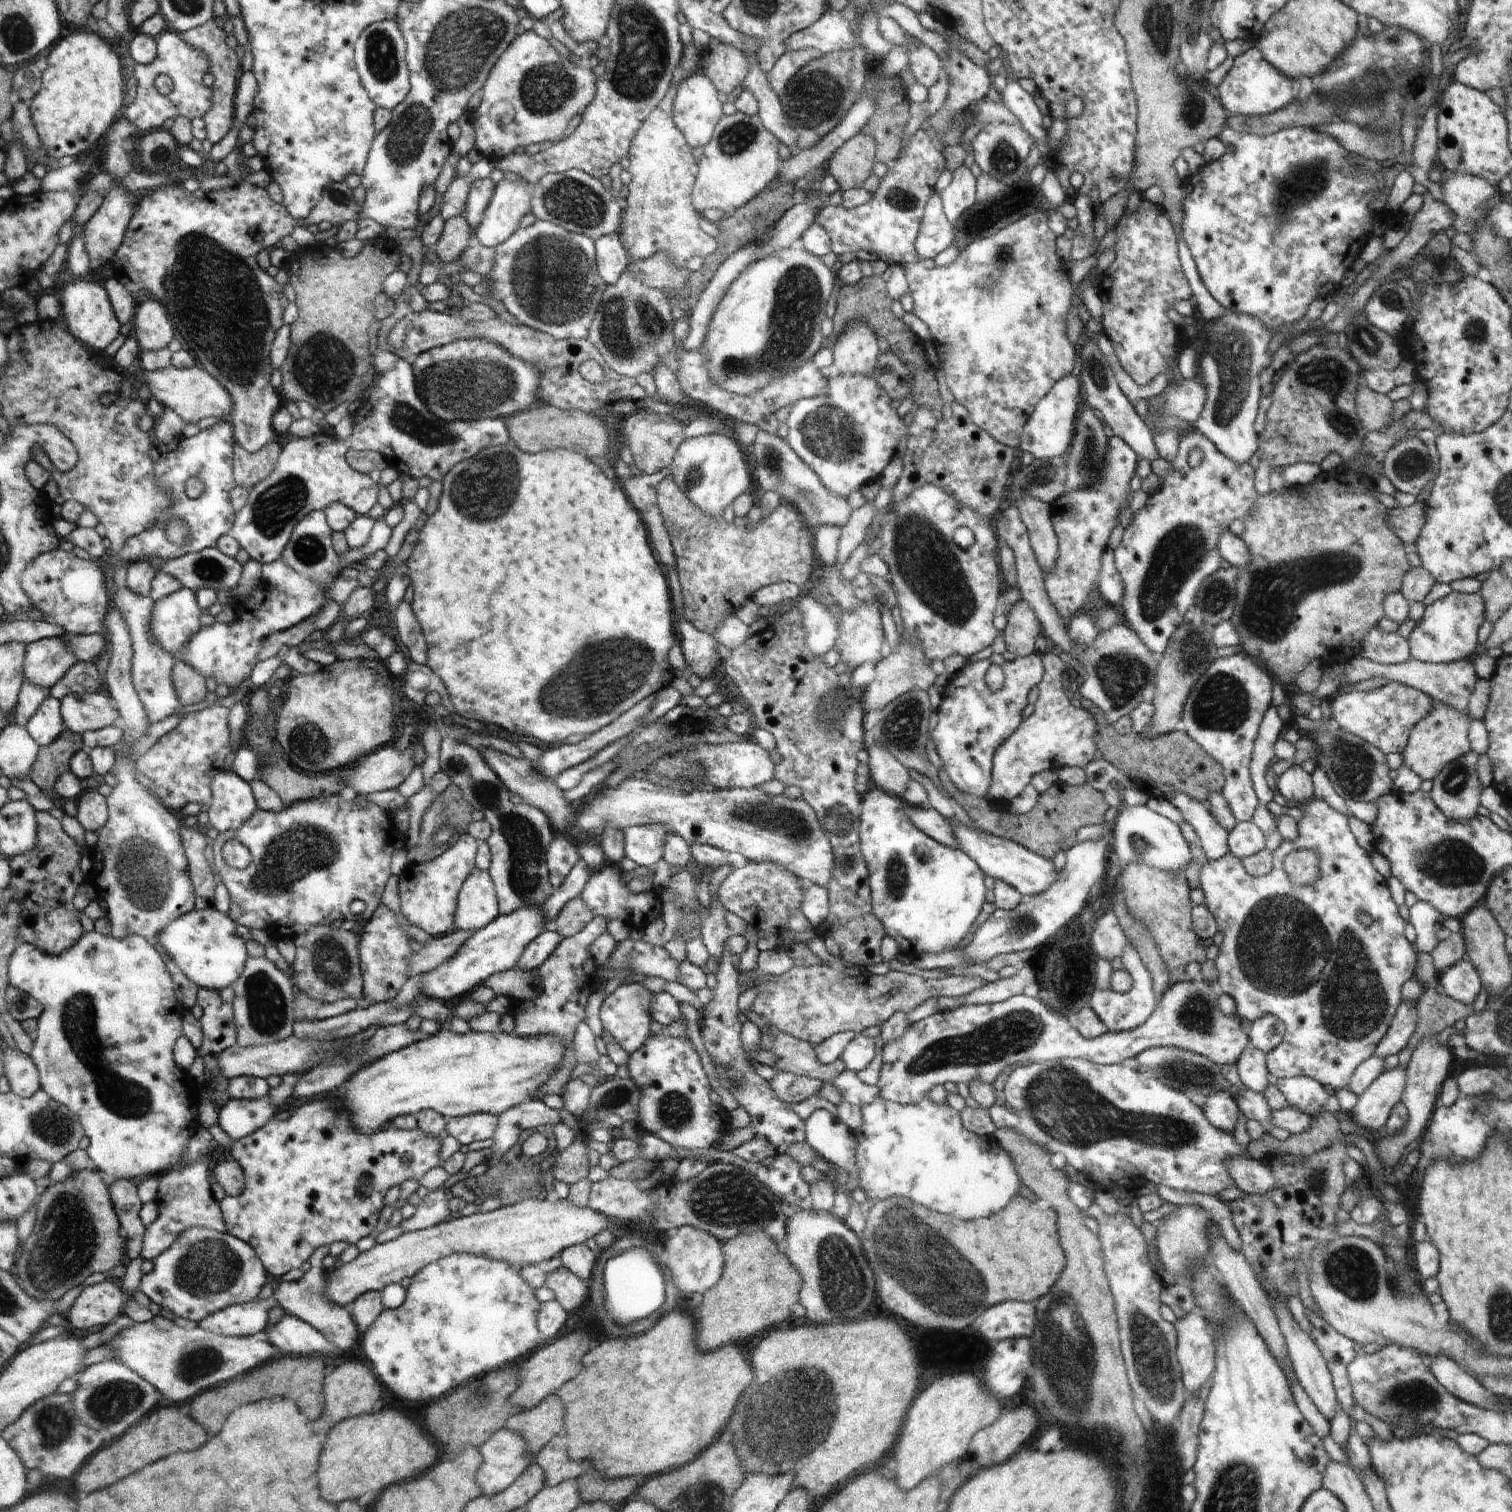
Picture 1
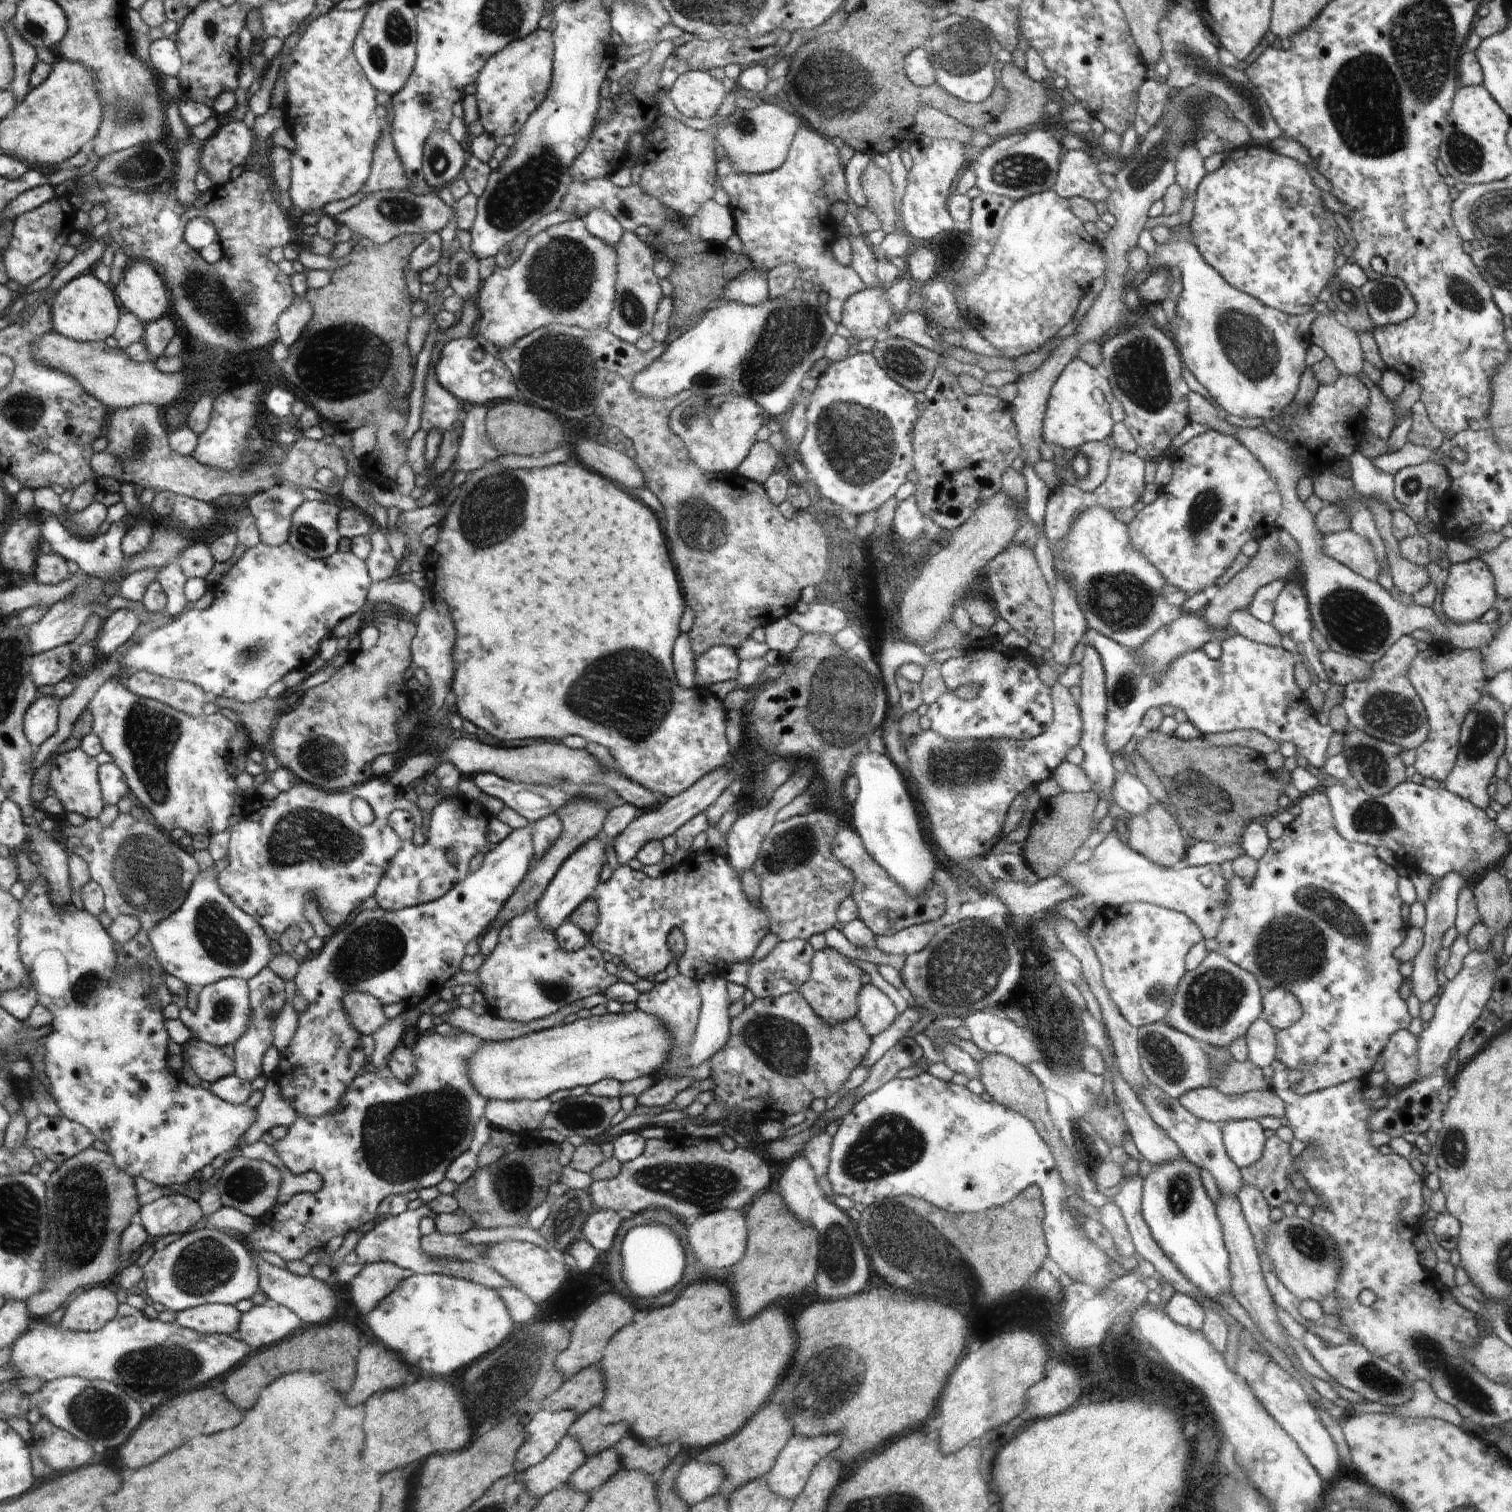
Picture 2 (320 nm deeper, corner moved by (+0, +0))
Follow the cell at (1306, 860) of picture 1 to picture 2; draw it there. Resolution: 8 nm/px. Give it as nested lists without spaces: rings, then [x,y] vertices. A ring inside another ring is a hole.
[[[1402,782],[1394,786],[1384,796],[1372,797],[1362,788],[1346,790],[1341,783],[1323,789],[1331,805],[1334,818],[1334,828],[1340,838],[1349,843],[1361,843],[1374,849],[1384,847],[1391,850],[1396,861],[1402,864],[1408,872],[1423,873],[1432,880],[1432,884],[1440,882],[1448,874],[1468,874],[1470,879],[1477,880],[1479,875],[1491,867],[1499,867],[1508,854],[1509,842],[1500,830],[1496,830],[1494,819],[1488,818],[1485,810],[1470,804],[1468,800],[1451,794],[1443,788],[1427,788],[1410,782]]]

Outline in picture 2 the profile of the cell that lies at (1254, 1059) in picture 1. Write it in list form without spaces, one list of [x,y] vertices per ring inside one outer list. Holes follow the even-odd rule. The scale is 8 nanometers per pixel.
[[[1263,1015],[1256,1018],[1256,1022],[1252,1022],[1245,1038],[1248,1048],[1248,1060],[1254,1066],[1263,1069],[1272,1065],[1272,1061],[1276,1059],[1275,1035],[1276,1031],[1266,1022]]]

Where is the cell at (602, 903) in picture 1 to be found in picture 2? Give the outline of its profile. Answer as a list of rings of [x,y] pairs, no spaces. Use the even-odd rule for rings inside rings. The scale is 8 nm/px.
[[[707,848],[704,854],[684,858],[679,867],[669,868],[665,875],[658,878],[649,878],[644,872],[621,865],[606,882],[594,888],[591,898],[599,908],[599,922],[596,930],[589,936],[589,942],[609,957],[619,958],[626,964],[626,969],[641,979],[663,972],[673,961],[677,962],[682,975],[696,978],[696,981],[708,974],[723,976],[730,964],[752,960],[752,954],[758,948],[760,940],[768,934],[768,914],[764,914],[759,904],[752,904],[748,900],[743,892],[741,874],[730,868],[726,856],[720,856]],[[674,928],[679,928],[685,938],[685,949],[678,956],[671,951],[667,942]]]

